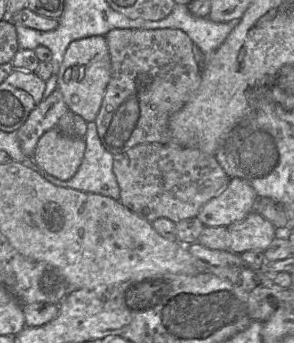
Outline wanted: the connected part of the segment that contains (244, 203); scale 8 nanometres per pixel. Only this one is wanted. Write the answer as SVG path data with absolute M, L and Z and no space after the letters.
M230 179L217 196L202 206L196 218L206 227L228 227L253 212L257 197L247 181Z

